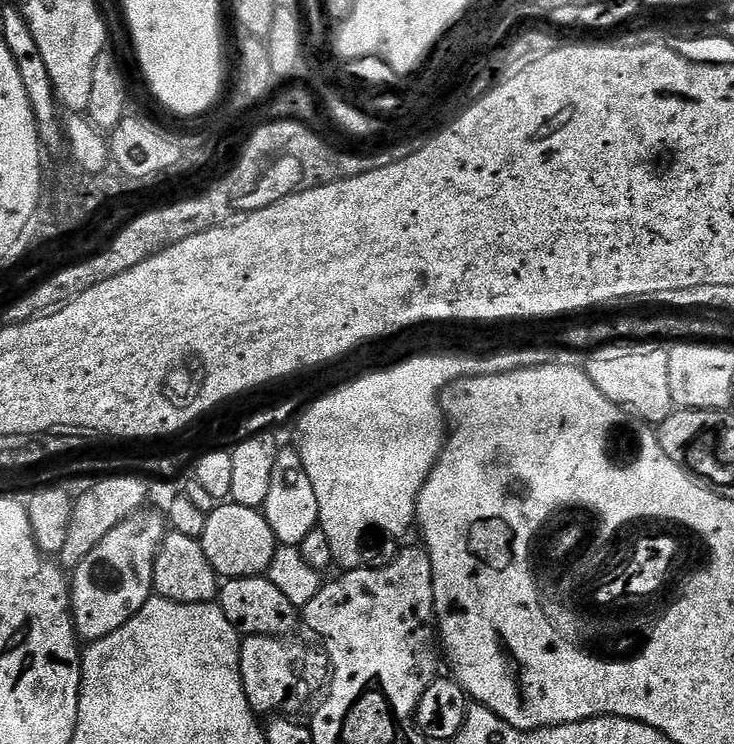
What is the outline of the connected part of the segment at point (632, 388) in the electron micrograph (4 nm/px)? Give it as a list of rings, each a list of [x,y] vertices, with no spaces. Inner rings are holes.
[[[613,342],[589,351],[587,356],[588,361],[582,364],[584,372],[609,402],[648,426],[659,426],[666,417],[672,415],[674,405],[670,398],[667,347],[656,342]]]

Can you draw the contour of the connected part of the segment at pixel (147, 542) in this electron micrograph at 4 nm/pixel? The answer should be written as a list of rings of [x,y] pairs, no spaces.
[[[148,511],[136,512],[114,526],[71,573],[72,617],[81,641],[91,642],[114,634],[153,596],[154,562],[166,535],[166,520],[161,513],[159,516]]]

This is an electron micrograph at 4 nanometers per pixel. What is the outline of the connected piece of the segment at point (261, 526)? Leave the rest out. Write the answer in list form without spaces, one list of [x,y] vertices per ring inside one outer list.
[[[231,502],[217,503],[208,513],[206,530],[200,535],[199,541],[217,577],[230,580],[265,575],[278,547],[261,509],[238,506]]]

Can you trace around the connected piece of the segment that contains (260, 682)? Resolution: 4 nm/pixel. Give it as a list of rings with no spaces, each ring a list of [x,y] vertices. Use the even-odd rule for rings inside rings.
[[[244,636],[240,641],[242,686],[250,706],[258,714],[280,714],[284,708],[300,708],[320,688],[320,679],[329,671],[327,652],[319,647],[307,648],[293,638],[278,636]]]

